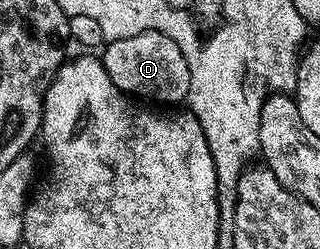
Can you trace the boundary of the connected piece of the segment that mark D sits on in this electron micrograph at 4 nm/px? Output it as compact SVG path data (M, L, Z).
M146 31L133 37L110 40L102 48L101 58L117 91L136 100L152 99L163 105L179 105L189 93L191 78L185 53L165 33Z

